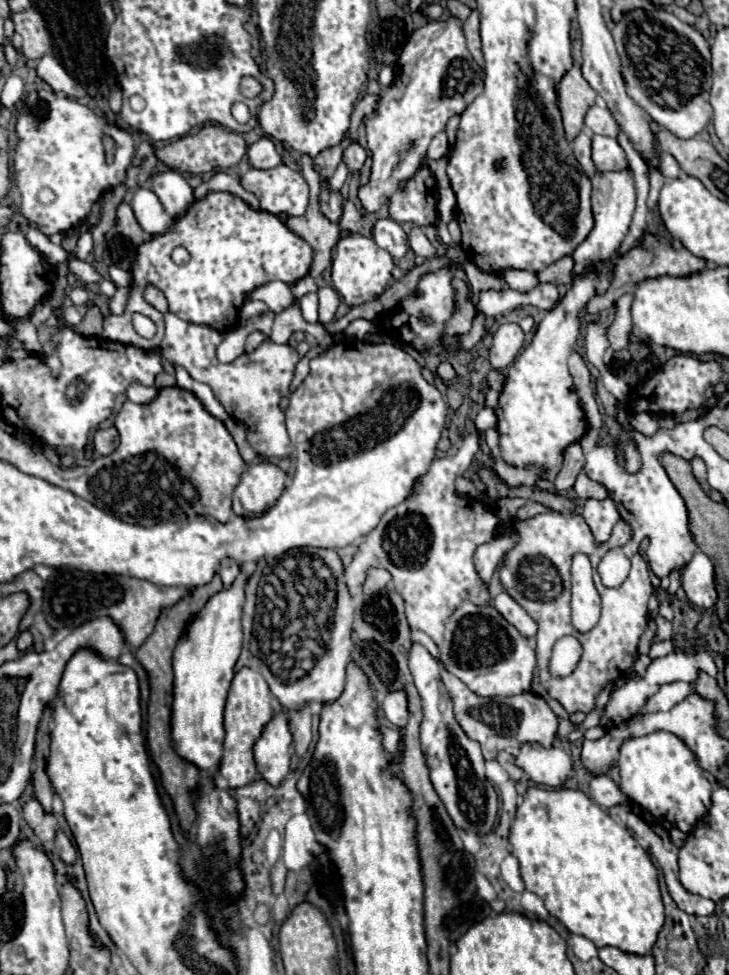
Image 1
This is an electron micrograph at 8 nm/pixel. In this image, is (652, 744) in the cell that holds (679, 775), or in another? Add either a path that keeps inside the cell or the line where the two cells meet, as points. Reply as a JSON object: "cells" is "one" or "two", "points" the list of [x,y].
{"cells":"one","points":[[678,780]]}

